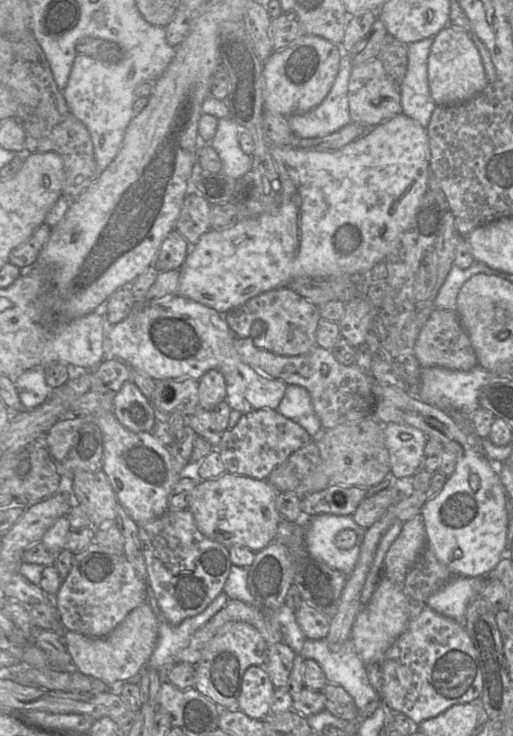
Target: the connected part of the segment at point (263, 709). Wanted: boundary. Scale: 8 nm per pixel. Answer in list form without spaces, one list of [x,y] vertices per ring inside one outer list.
[[[249,666],[242,679],[241,693],[238,697],[238,710],[252,719],[266,719],[275,687],[265,669]]]

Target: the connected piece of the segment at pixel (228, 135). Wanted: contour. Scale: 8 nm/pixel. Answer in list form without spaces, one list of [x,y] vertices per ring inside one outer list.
[[[230,117],[221,118],[216,134],[209,142],[220,157],[220,172],[233,179],[239,179],[252,167],[252,157],[245,154],[239,144],[239,135],[245,130]]]

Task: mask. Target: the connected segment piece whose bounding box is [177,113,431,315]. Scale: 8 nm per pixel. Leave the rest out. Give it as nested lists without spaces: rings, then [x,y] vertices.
[[[404,113],[397,114],[378,126],[367,130],[361,137],[336,151],[303,150],[295,147],[281,147],[270,143],[270,152],[275,161],[282,185],[281,202],[278,210],[255,218],[243,219],[236,225],[222,230],[209,230],[200,237],[195,245],[190,245],[190,251],[183,265],[178,269],[178,295],[213,308],[218,313],[225,315],[230,310],[243,305],[249,299],[261,293],[279,287],[287,287],[288,283],[296,277],[327,279],[331,277],[361,276],[361,274],[371,271],[378,263],[383,262],[399,246],[402,236],[414,219],[420,201],[428,191],[431,153],[427,130]]]

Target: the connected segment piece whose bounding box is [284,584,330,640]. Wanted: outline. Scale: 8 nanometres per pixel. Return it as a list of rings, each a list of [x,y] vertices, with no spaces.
[[[292,584],[285,602],[294,612],[296,621],[308,639],[324,639],[330,629],[330,620],[301,598],[299,591]]]

